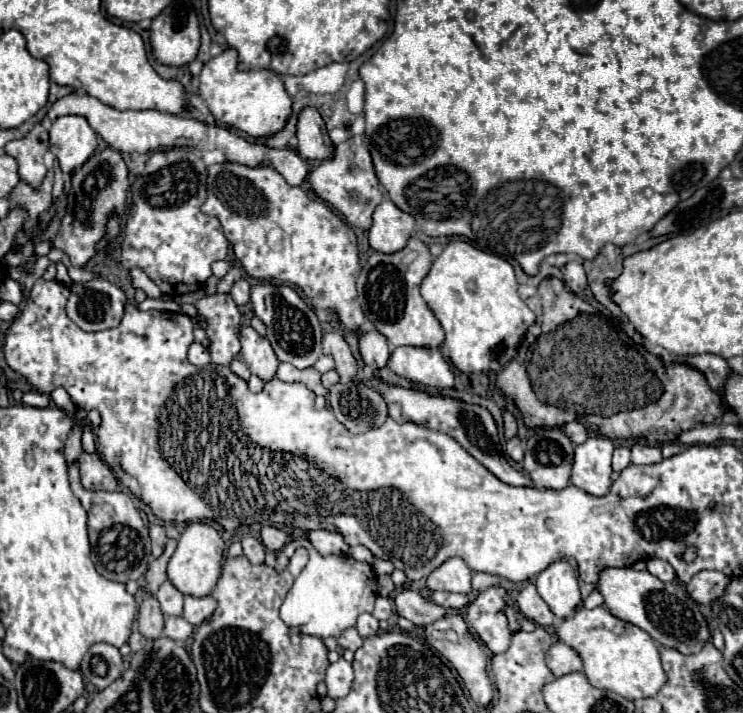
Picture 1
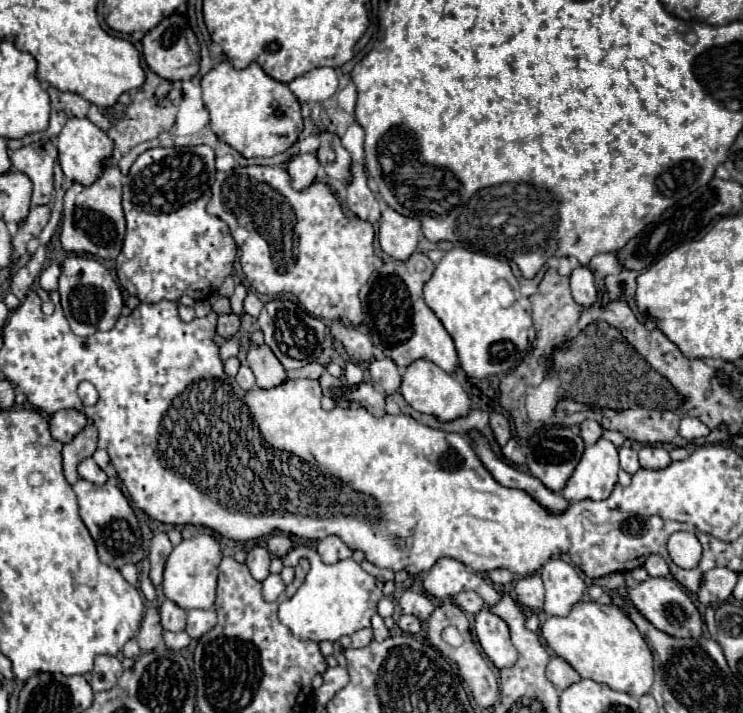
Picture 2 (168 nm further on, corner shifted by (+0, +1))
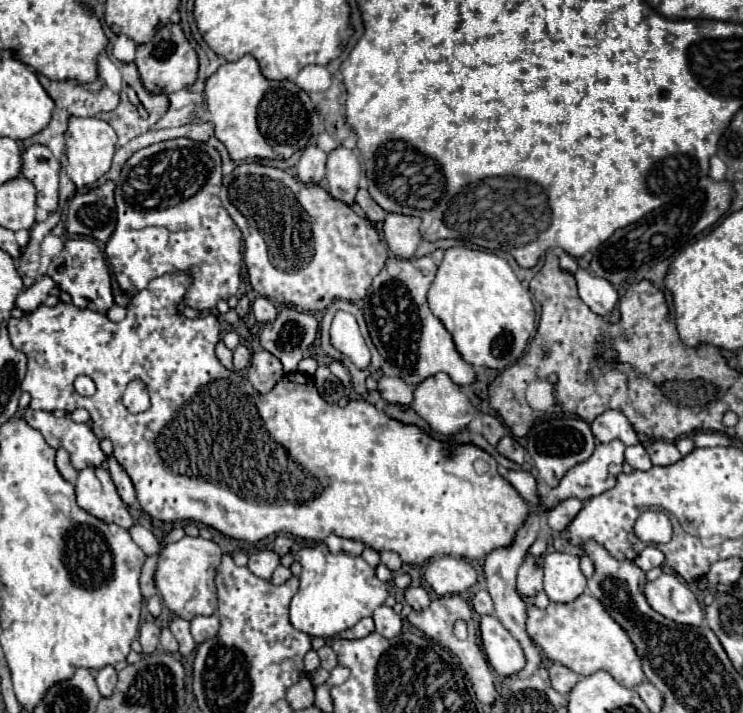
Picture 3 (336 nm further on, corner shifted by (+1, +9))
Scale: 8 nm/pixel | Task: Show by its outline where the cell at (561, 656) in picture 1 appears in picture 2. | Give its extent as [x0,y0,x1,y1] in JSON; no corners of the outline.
[547,655,581,691]

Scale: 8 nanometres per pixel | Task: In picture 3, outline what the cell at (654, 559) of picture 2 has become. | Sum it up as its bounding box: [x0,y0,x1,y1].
[636,547,664,571]

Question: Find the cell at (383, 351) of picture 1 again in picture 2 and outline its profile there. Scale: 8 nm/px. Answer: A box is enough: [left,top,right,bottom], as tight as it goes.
[369,357,401,395]

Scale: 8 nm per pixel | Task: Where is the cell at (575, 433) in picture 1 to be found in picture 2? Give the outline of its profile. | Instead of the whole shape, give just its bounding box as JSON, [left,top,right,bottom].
[577,421,601,445]

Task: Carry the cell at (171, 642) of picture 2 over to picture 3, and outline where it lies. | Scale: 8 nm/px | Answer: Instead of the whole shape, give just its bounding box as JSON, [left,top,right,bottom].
[160,629,178,653]

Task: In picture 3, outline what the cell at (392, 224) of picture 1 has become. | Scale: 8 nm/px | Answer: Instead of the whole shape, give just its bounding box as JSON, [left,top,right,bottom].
[384,213,422,259]

